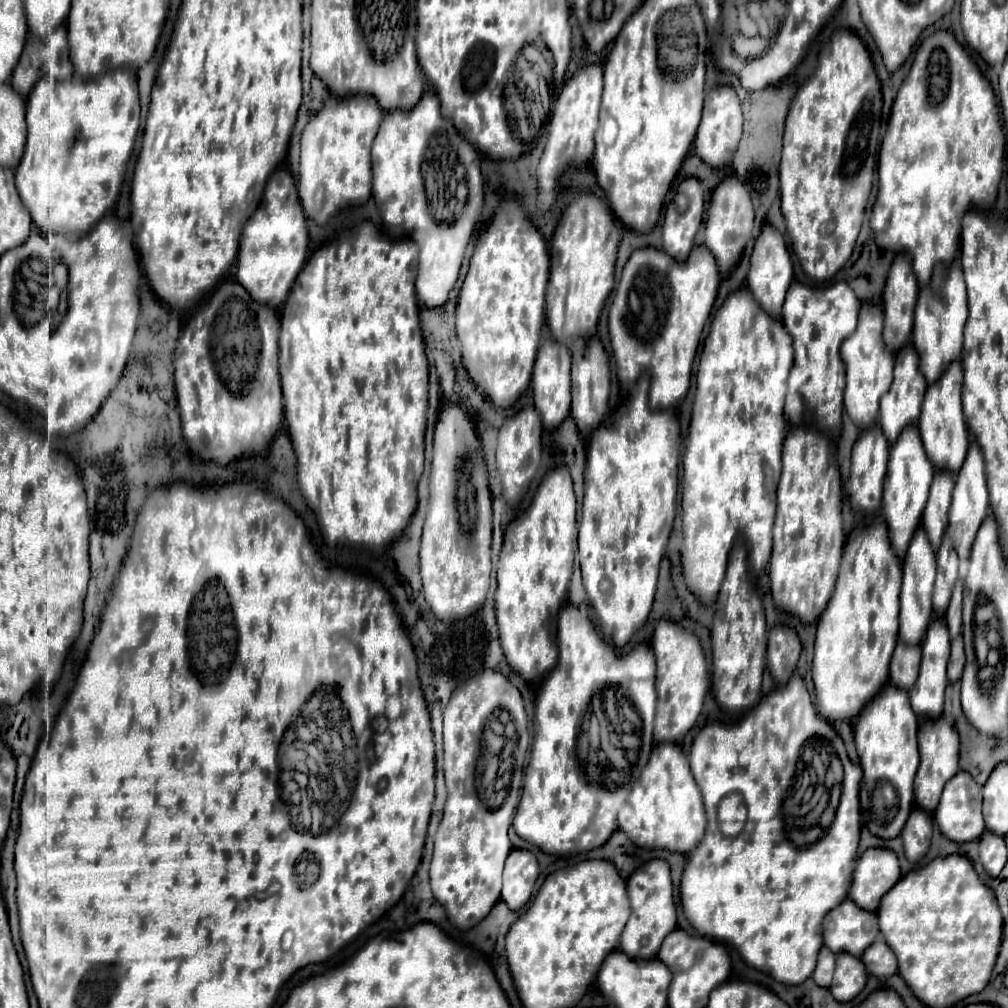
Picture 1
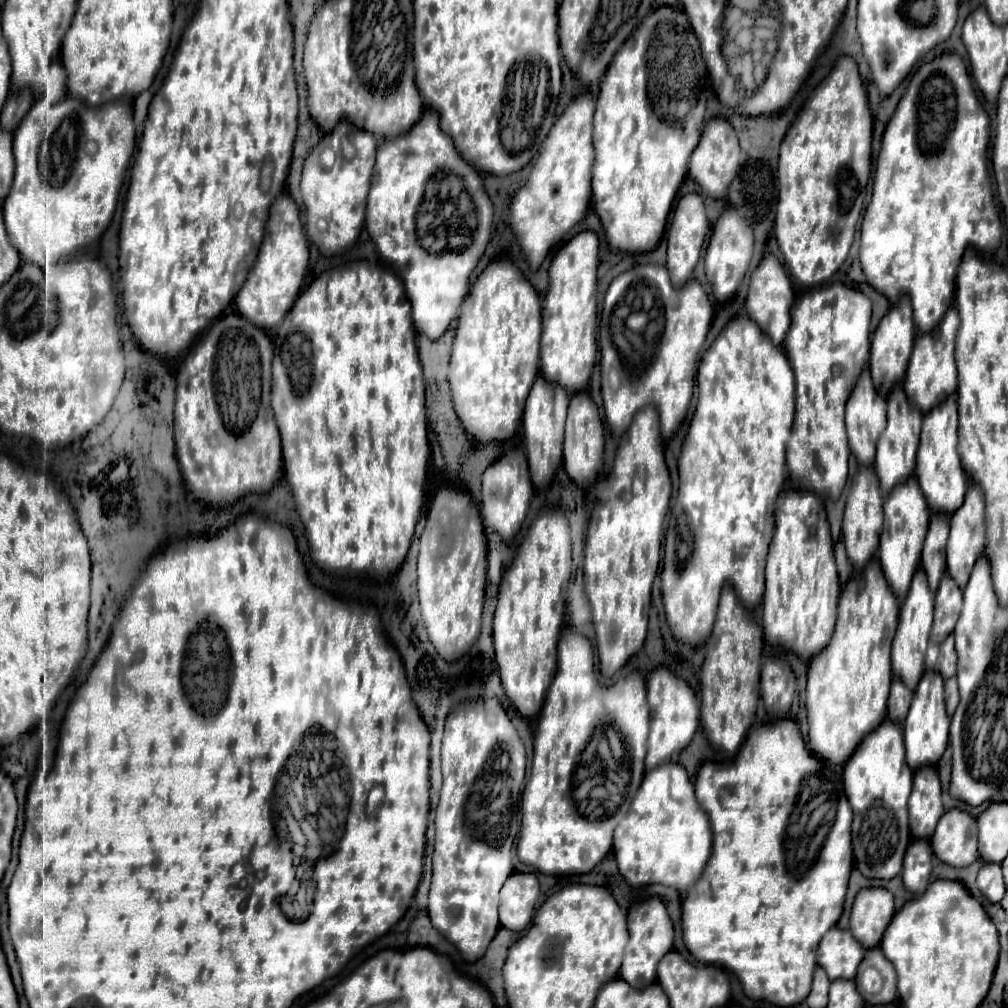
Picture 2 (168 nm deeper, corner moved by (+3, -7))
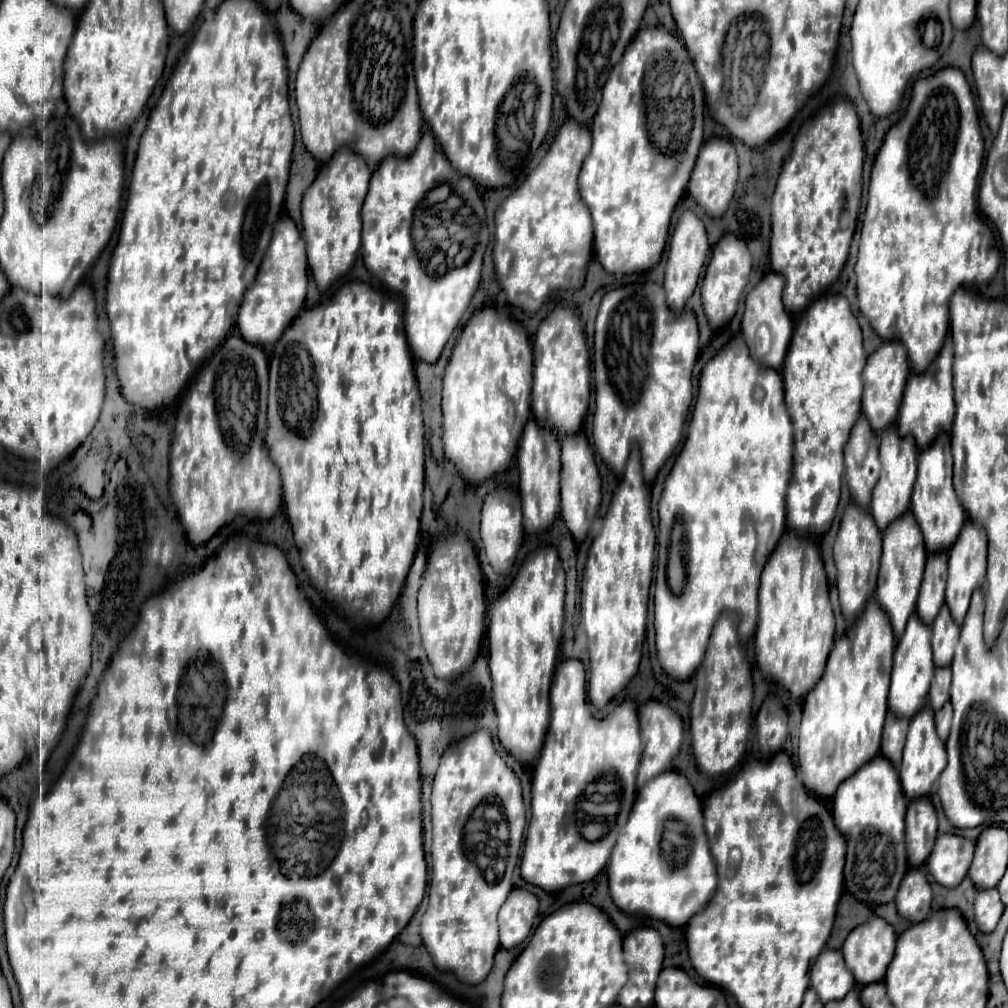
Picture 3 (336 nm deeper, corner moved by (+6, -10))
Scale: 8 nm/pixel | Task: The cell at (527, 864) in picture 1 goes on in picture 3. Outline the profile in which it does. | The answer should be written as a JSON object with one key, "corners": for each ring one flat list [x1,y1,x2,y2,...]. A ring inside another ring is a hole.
{"corners":[[515,887,509,893,509,899,501,905,499,911,501,947,511,949,525,941,525,937,533,927,537,909,539,909,539,901,529,889]]}

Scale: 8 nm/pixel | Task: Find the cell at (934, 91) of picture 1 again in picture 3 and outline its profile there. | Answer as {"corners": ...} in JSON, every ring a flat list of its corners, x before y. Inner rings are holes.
{"corners":[[945,67,931,77,915,81,903,117,887,131,875,157,855,265,861,313,883,339,899,339,907,347,915,371,925,371,943,345,949,329,949,299,955,289,989,283,1001,263,997,237,983,223,977,207,981,163,979,117,961,69]]}

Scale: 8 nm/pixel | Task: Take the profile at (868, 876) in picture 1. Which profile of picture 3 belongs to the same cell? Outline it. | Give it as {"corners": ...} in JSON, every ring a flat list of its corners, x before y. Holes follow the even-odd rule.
{"corners":[[871,917,867,923,857,925,847,935,847,939,843,943,843,957,859,985,885,979,885,969,891,963,893,953,895,953,895,941,897,941,897,935,895,935,891,923,887,923,883,917]]}

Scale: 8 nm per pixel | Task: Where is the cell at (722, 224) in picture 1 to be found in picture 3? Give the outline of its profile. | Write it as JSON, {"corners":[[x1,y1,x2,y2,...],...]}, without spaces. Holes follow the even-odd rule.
{"corners":[[721,237,711,251,711,261,707,265,707,271,703,277,703,287,701,287,705,315,713,329,729,323,731,317,735,315,739,299,749,283,749,273,751,273,751,253,749,253,745,241,739,237]]}

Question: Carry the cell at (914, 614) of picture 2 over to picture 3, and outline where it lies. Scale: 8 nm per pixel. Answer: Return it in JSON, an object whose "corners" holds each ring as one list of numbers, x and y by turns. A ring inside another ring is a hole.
{"corners":[[917,613,909,617,909,623,897,641,895,653,893,653,893,671,891,671,891,689,889,689,889,709,895,715,911,719,925,703,929,693,929,683,935,671,933,659,931,659,931,627,919,619]]}

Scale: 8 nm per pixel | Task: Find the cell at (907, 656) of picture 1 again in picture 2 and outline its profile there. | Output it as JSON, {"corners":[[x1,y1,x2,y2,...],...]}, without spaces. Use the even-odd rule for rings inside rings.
{"corners":[[892,680,890,688,890,698,888,698,888,720,892,722,904,722,908,716,908,708,912,702,912,690,906,688,900,680]]}

